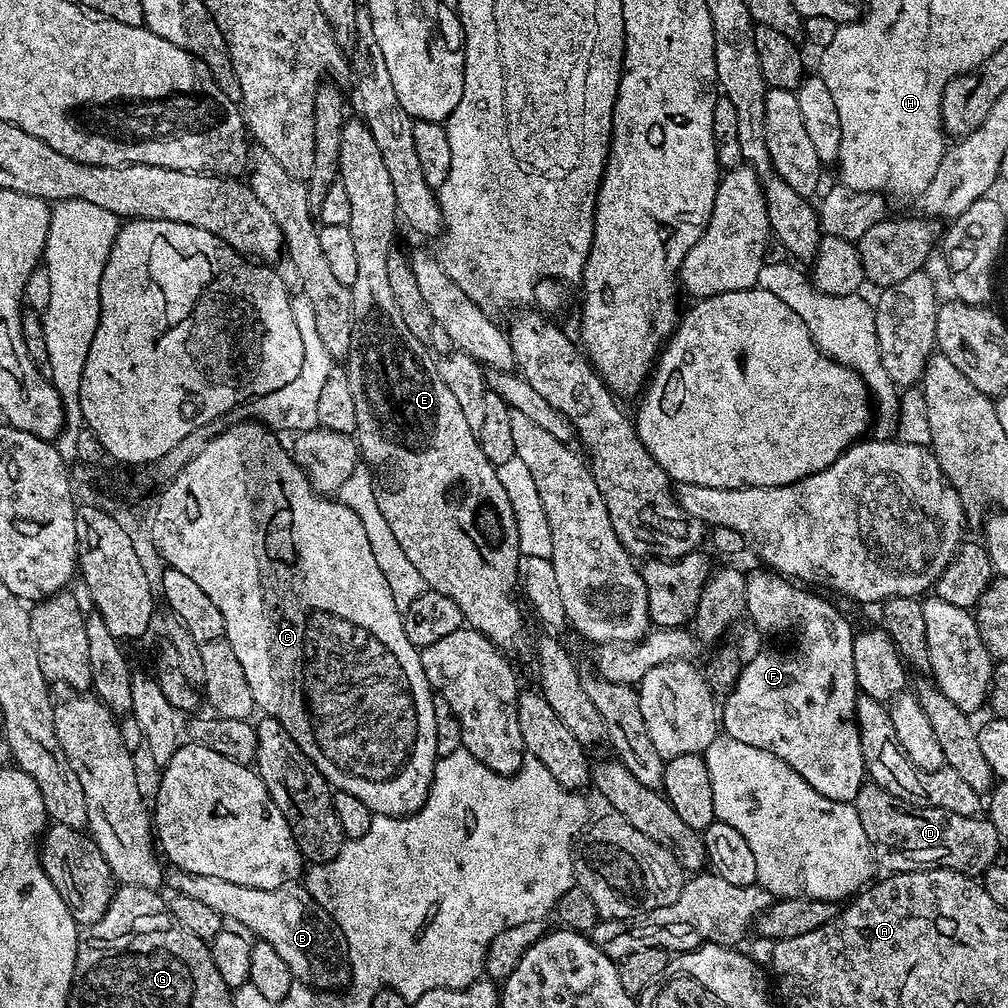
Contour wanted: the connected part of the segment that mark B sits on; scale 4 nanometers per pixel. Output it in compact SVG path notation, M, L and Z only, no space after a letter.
M172 870L167 873L166 884L167 887L182 890L182 894L190 894L190 898L198 898L198 902L206 902L206 906L218 910L220 916L229 921L237 920L241 924L237 925L251 933L256 940L264 940L270 946L274 946L274 950L278 950L278 954L281 955L282 962L290 966L293 977L299 983L317 990L340 990L349 983L350 949L344 931L336 923L335 915L325 905L319 904L308 893L303 883L293 882L278 886L274 890L258 890L254 886L238 886L238 882L226 882L226 878L206 878L198 874Z

